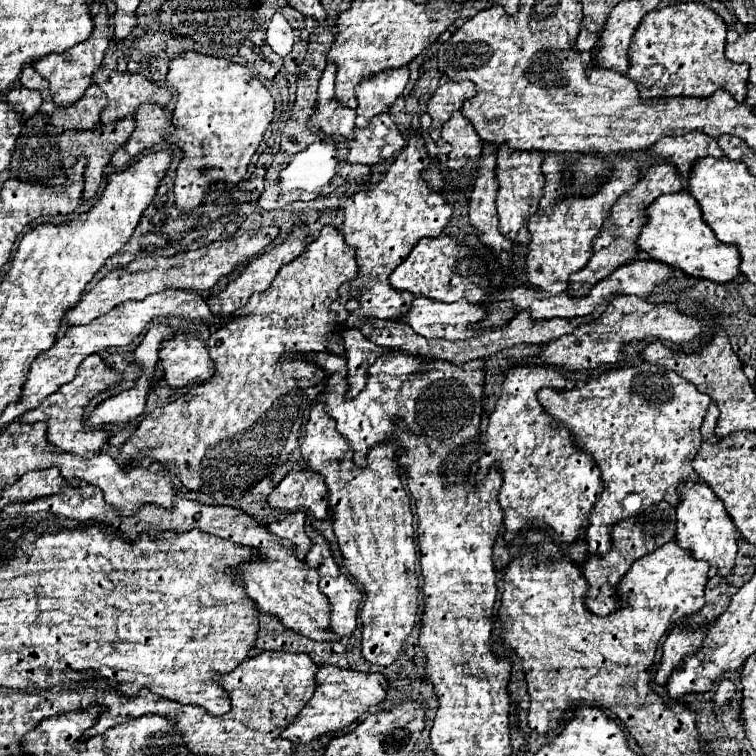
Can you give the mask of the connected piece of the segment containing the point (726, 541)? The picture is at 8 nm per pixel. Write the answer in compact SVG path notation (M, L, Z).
M682 481L678 485L680 503L676 505L678 525L676 525L676 543L682 549L690 549L696 559L706 559L710 567L726 577L734 567L736 557L736 525L724 509L724 503L714 495L706 483Z

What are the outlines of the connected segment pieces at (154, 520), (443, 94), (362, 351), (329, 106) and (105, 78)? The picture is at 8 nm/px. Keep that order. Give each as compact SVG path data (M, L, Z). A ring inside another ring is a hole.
M176 497L174 501L174 511L162 511L162 507L142 507L140 513L130 517L124 517L125 529L130 523L130 534L136 526L136 533L148 533L150 537L156 537L164 531L174 531L174 533L182 533L182 531L190 531L192 527L228 539L232 543L244 545L244 547L252 547L260 553L260 559L242 563L238 567L238 577L242 579L246 593L258 603L260 611L276 617L284 627L314 639L314 641L340 641L340 637L330 631L330 601L326 599L326 595L320 593L318 589L318 581L320 575L316 569L308 567L306 561L300 561L292 549L292 543L278 539L276 535L270 535L256 519L252 519L250 515L246 515L240 509L234 507L210 507L210 505L202 505L198 501L188 501L184 497Z
M446 81L428 101L428 115L432 117L432 135L438 135L440 127L450 119L454 111L462 107L466 99L476 95L476 87L470 81Z
M354 329L342 331L342 339L344 339L344 347L346 347L346 357L348 357L348 383L350 383L348 397L354 397L362 391L362 387L366 383L366 369L370 367L370 363L374 363L374 359L378 359L378 355L388 349L382 349L376 343L370 343L360 331L354 331Z
M328 63L318 86L318 109L310 123L326 135L342 135L352 139L354 131L354 109L348 109L334 97L336 65Z
M98 67L92 73L94 83L106 93L108 103L100 115L102 123L114 123L126 115L132 115L138 103L154 101L162 107L170 101L170 91L158 87L148 77L138 73L120 73L108 67Z

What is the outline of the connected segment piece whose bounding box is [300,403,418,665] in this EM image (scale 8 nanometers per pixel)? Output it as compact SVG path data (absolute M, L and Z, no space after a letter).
M316 403L310 411L310 421L306 425L306 431L304 431L304 439L300 443L300 453L304 457L304 461L308 463L308 467L316 473L320 473L326 481L326 487L328 487L328 501L330 501L330 515L334 517L334 533L336 533L336 539L338 539L338 545L340 545L340 551L344 555L344 565L348 569L348 573L364 587L364 593L366 593L366 601L364 601L364 607L362 607L362 655L374 663L374 665L392 665L402 649L402 643L406 641L406 637L410 635L412 627L414 627L414 617L416 617L416 611L418 611L418 577L414 573L416 569L416 545L414 545L414 529L412 529L412 511L410 511L410 497L402 485L402 477L400 477L400 467L396 465L396 447L394 443L382 443L378 447L374 447L368 457L366 457L366 467L356 467L350 459L352 459L352 451L348 447L348 443L344 441L344 437L336 431L336 423L326 415L324 411L324 405L322 403Z

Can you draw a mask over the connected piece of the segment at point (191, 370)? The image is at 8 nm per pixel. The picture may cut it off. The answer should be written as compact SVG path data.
M176 335L160 343L160 363L168 387L190 387L206 383L214 375L214 361L202 339Z

